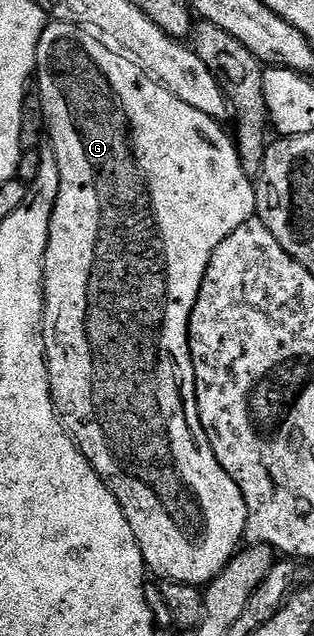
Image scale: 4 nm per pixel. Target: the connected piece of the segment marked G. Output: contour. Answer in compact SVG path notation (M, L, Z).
M56 19L50 20L48 24L46 24L43 35L39 39L39 47L37 48L35 89L43 103L45 123L47 126L47 141L55 151L55 159L59 163L59 199L55 203L55 211L51 215L51 223L49 224L49 238L47 239L47 251L45 252L45 320L41 322L41 333L45 336L45 362L47 363L47 371L49 372L49 386L51 387L51 395L53 396L53 406L55 407L57 416L61 418L61 425L64 427L65 432L69 434L69 438L77 445L77 450L86 457L91 463L91 467L103 479L105 486L115 495L119 507L123 507L123 515L127 515L127 523L131 523L131 531L135 531L135 539L139 543L139 551L143 551L146 570L148 570L152 576L154 573L155 576L161 577L157 579L160 579L162 582L174 581L175 583L183 583L184 585L204 587L225 570L230 559L242 548L245 524L249 518L249 512L247 511L247 503L243 499L243 491L239 491L235 479L231 479L231 475L227 475L227 471L223 471L219 459L215 459L215 451L211 451L211 443L207 439L207 435L203 431L203 423L199 419L193 356L189 350L189 320L191 319L191 311L197 302L197 296L201 290L201 284L205 278L209 260L211 259L211 255L215 255L215 247L219 247L219 243L223 243L223 239L227 239L227 235L231 235L231 231L235 231L235 227L243 227L243 223L247 223L250 217L256 214L257 190L254 182L243 171L234 138L230 136L230 134L228 137L228 135L221 130L224 128L222 128L218 122L207 115L203 115L203 111L195 111L195 107L183 103L183 99L171 95L171 91L167 91L161 84L154 81L132 57L126 57L124 53L110 47L100 36L94 35L90 30L82 29L79 25L72 25L66 21L58 21Z

